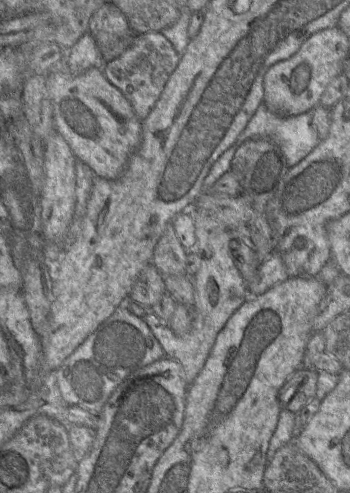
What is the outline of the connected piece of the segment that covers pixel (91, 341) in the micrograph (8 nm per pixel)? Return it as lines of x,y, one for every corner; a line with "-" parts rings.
118,306
55,370
63,400
99,416
117,386
132,372
165,356
142,317

